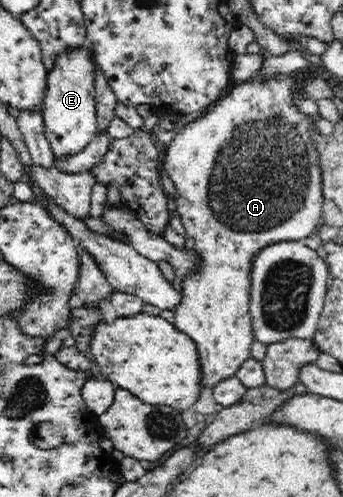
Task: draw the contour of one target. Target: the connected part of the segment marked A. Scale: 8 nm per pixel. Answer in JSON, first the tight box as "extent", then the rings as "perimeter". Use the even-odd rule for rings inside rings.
{"extent":[162,70,323,388],"perimeter":[[[299,70],[288,73],[274,74],[266,79],[248,78],[246,81],[233,85],[221,98],[217,106],[211,106],[203,113],[203,117],[195,119],[193,122],[181,127],[176,136],[167,144],[167,154],[162,165],[167,172],[167,176],[175,182],[177,186],[177,210],[181,217],[181,222],[187,230],[187,234],[195,240],[195,252],[199,256],[197,268],[185,276],[183,280],[183,300],[176,306],[174,326],[187,334],[194,340],[198,348],[199,363],[202,364],[203,387],[212,388],[223,379],[232,378],[239,371],[242,363],[250,358],[250,351],[254,339],[254,320],[251,319],[250,300],[250,272],[253,269],[253,260],[266,246],[273,245],[279,241],[303,241],[309,234],[315,233],[323,214],[323,185],[320,184],[320,168],[316,160],[315,145],[312,144],[311,137],[307,134],[307,121],[303,118],[303,113],[294,104],[301,98],[297,90],[301,80],[307,76],[308,71]]]}

